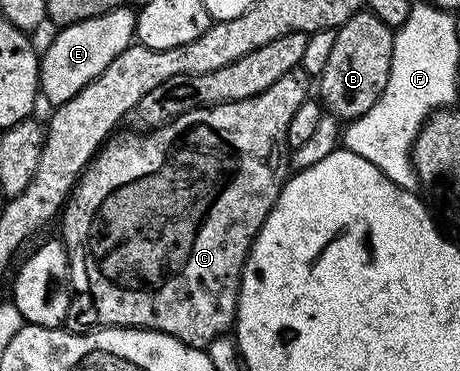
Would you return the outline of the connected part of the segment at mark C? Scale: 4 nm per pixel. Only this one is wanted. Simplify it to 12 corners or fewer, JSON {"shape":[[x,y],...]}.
{"shape":[[302,66],[108,139],[61,212],[76,329],[228,335]]}

